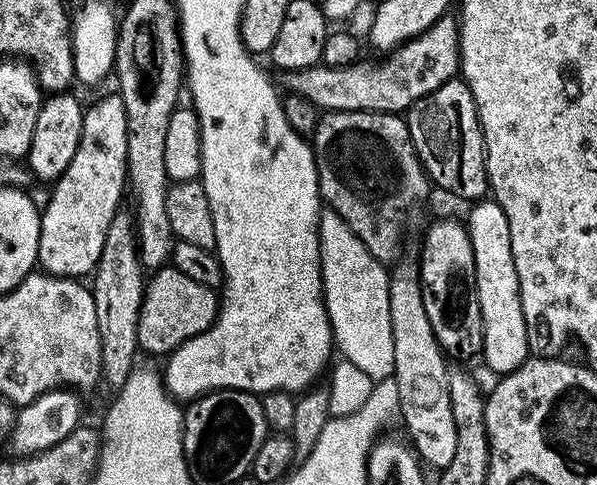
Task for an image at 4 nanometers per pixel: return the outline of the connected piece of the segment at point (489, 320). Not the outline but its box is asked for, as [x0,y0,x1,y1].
[465,197,528,377]

